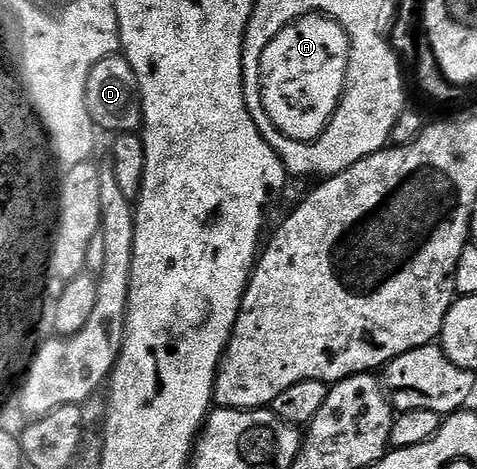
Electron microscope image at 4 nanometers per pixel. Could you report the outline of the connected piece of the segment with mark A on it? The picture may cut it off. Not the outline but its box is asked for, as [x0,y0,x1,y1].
[260,18,348,147]

